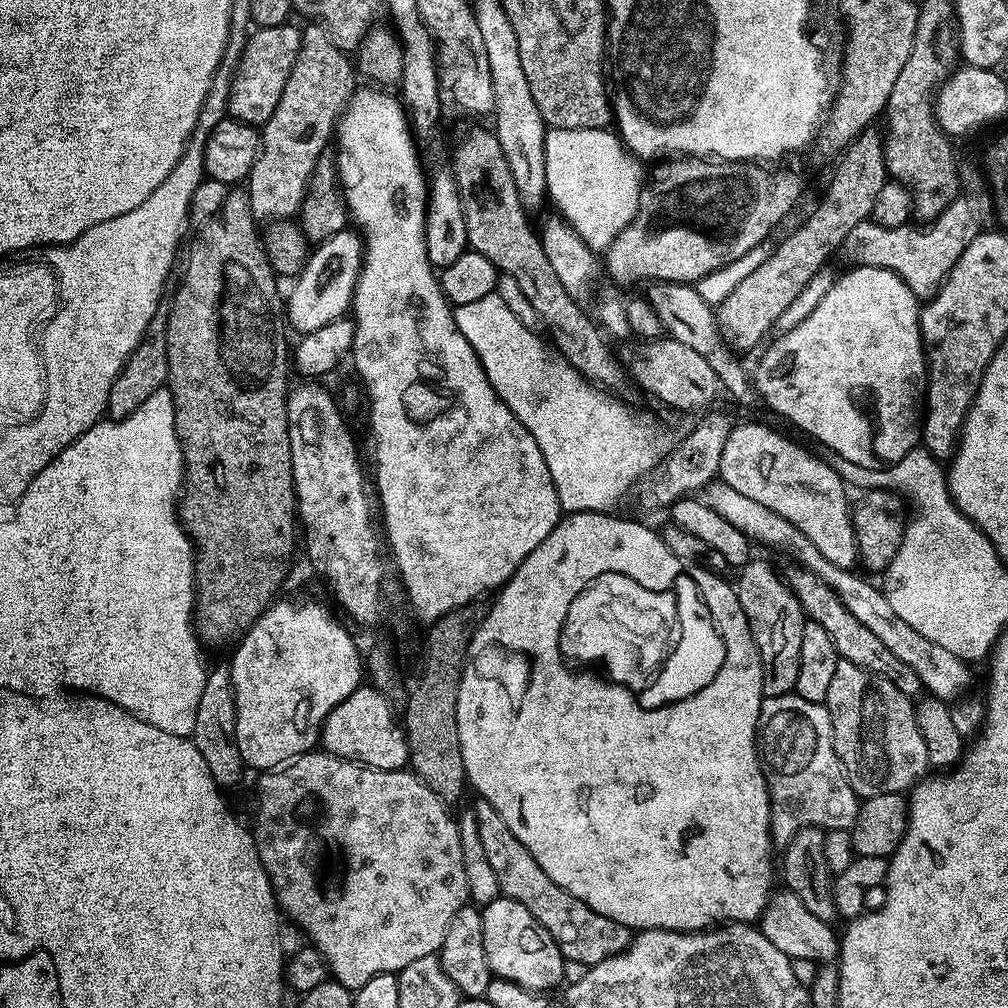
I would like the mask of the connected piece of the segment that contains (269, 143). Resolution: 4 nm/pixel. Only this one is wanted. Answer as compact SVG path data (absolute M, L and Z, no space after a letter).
M282 109L274 110L273 117L261 127L264 139L262 159L253 168L251 181L256 181L256 194L251 193L249 200L252 211L259 217L266 216L279 222L289 219L290 215L306 217L309 211L308 200L314 191L313 172L318 160L329 149L329 142L316 140L282 140Z

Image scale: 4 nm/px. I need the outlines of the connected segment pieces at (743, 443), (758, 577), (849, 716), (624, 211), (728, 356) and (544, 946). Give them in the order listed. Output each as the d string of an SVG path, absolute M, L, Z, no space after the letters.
M737 423L722 449L719 479L794 525L810 538L826 562L849 570L857 567L860 551L852 525L849 489L831 463L823 464L764 424Z
M749 559L739 569L738 576L740 581L735 581L734 587L748 619L752 641L756 643L764 664L764 691L768 696L789 695L795 689L798 678L802 634L806 623L804 607L792 593L787 579L779 576L764 560Z
M841 660L840 665L834 670L834 682L830 682L826 707L832 719L836 753L857 797L907 793L927 773L924 771L929 771L926 742L920 733L916 721L916 708L912 703L909 697L898 691L883 676L874 676L864 668L854 666L849 660Z
M551 128L544 140L544 157L547 160L549 197L558 206L557 213L579 234L589 249L607 251L617 235L628 228L640 208L640 196L644 189L643 163L624 147L619 135L611 129Z
M653 283L646 293L646 299L651 304L660 319L663 331L671 339L682 342L682 346L690 346L697 354L702 354L706 362L710 362L710 370L719 380L719 387L724 388L740 404L757 403L758 389L753 377L748 377L746 369L740 365L741 357L733 352L724 342L724 335L720 332L720 325L716 322L716 312L713 305L705 299L705 293L699 292L699 287L691 284L661 284Z
M499 896L482 912L482 943L486 950L488 966L501 980L518 982L531 992L551 993L551 988L563 985L566 961L553 936L516 899Z

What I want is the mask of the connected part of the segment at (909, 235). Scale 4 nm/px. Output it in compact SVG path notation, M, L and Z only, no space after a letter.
M958 198L938 219L920 226L924 228L912 227L907 223L897 228L883 228L871 219L863 220L846 234L842 256L857 268L881 268L898 274L917 300L927 302L940 291L966 246L977 236L976 216L964 198Z

